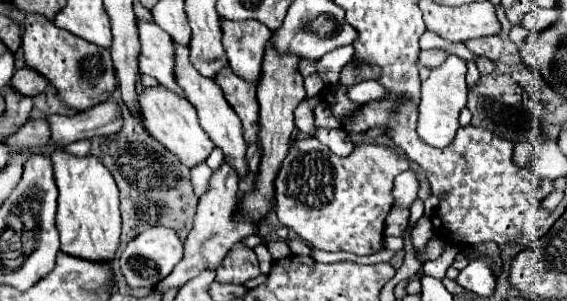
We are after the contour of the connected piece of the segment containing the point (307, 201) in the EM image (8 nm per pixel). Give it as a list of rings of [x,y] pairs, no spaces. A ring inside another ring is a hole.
[[[317,138],[297,140],[281,162],[275,178],[275,214],[279,222],[295,230],[305,242],[325,252],[351,252],[367,256],[383,250],[383,228],[389,210],[393,208],[393,180],[397,174],[409,170],[409,160],[395,148],[381,144],[357,144],[349,156],[337,156]]]

